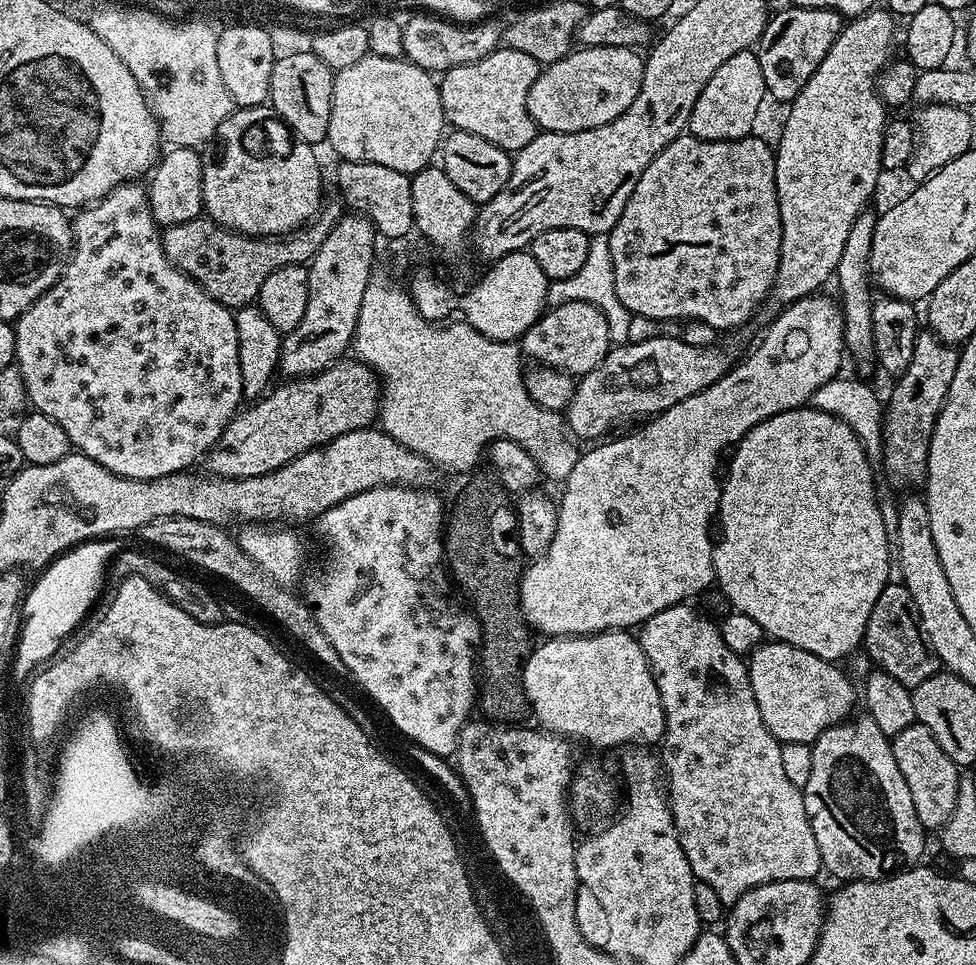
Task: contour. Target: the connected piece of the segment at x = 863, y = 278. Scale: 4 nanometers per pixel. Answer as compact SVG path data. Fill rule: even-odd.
M865 210L858 214L854 226L850 226L850 234L846 238L846 247L842 250L842 258L838 258L838 266L834 284L840 287L838 303L844 313L844 351L849 361L856 363L861 377L868 378L877 367L874 350L874 318L872 317L873 289L870 287L870 246L874 246L874 226L877 213Z

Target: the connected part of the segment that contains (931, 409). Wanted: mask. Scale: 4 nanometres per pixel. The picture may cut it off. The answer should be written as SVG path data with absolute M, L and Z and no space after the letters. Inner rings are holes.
M924 330L914 342L914 358L910 366L895 381L892 397L883 409L883 459L882 467L888 475L887 483L893 489L916 490L928 478L928 455L936 420L944 409L946 394L950 394L950 382L954 382L954 370L958 370L959 351L953 345L942 342L931 330Z

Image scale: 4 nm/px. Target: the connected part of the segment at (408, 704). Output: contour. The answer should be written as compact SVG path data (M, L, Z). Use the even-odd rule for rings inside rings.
M383 484L377 488L366 490L362 494L354 494L350 498L338 502L338 506L326 510L316 517L314 521L316 536L328 547L328 553L325 554L320 568L314 569L312 573L309 571L303 577L304 592L302 591L302 596L308 607L312 609L312 616L316 619L316 625L322 630L322 634L326 634L330 646L334 646L334 650L338 650L338 658L342 658L347 675L352 675L368 691L369 698L388 715L389 722L402 735L409 736L409 741L414 742L416 746L440 757L448 758L455 753L456 746L460 743L460 732L464 725L469 723L470 717L473 715L473 713L471 714L472 708L474 712L474 705L478 700L480 624L476 621L474 613L461 603L454 591L454 584L450 579L444 555L446 504L440 501L438 493L428 491L432 490L424 486Z

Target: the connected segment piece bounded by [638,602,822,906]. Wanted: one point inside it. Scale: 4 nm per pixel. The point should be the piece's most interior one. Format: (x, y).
(741, 823)

